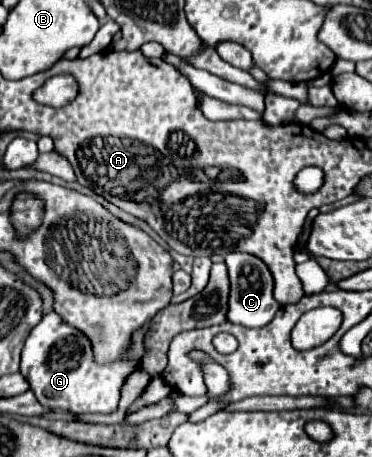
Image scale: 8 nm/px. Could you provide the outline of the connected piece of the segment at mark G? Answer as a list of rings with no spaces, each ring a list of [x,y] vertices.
[[[50,312],[42,316],[40,324],[34,326],[30,336],[26,338],[20,372],[30,382],[30,388],[36,394],[38,402],[42,406],[48,406],[50,410],[66,410],[72,414],[86,412],[110,414],[118,406],[122,384],[134,370],[140,370],[142,358],[146,354],[144,348],[146,332],[148,324],[138,328],[130,338],[128,350],[118,360],[108,364],[96,364],[92,344],[86,338],[86,334],[66,324],[56,312]]]

